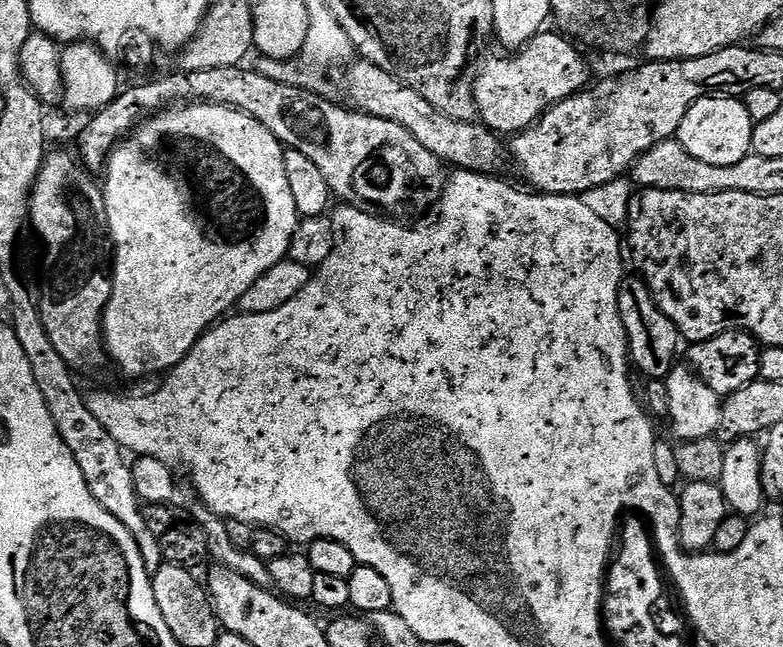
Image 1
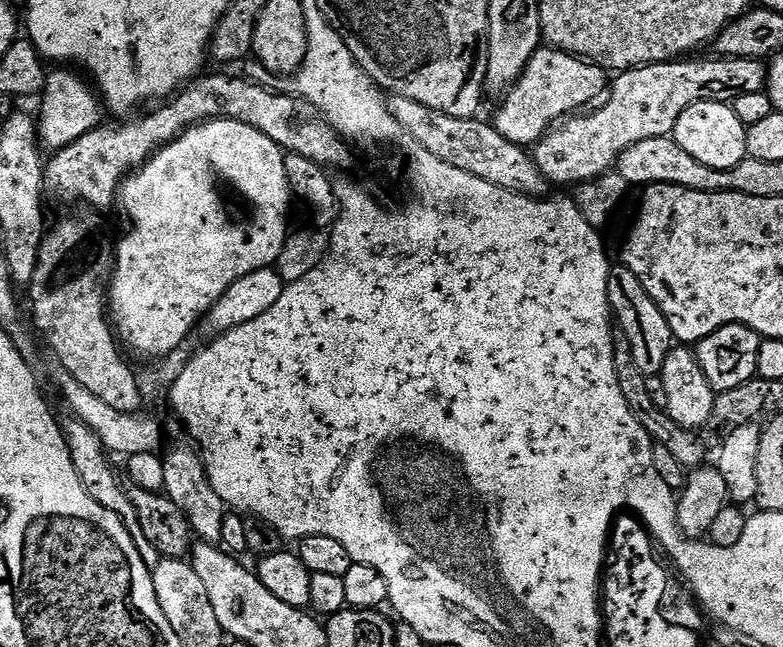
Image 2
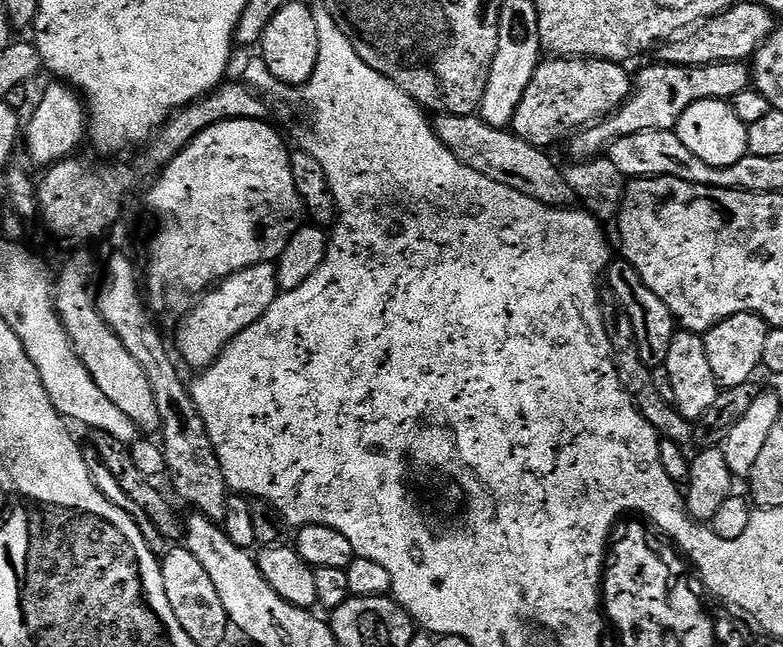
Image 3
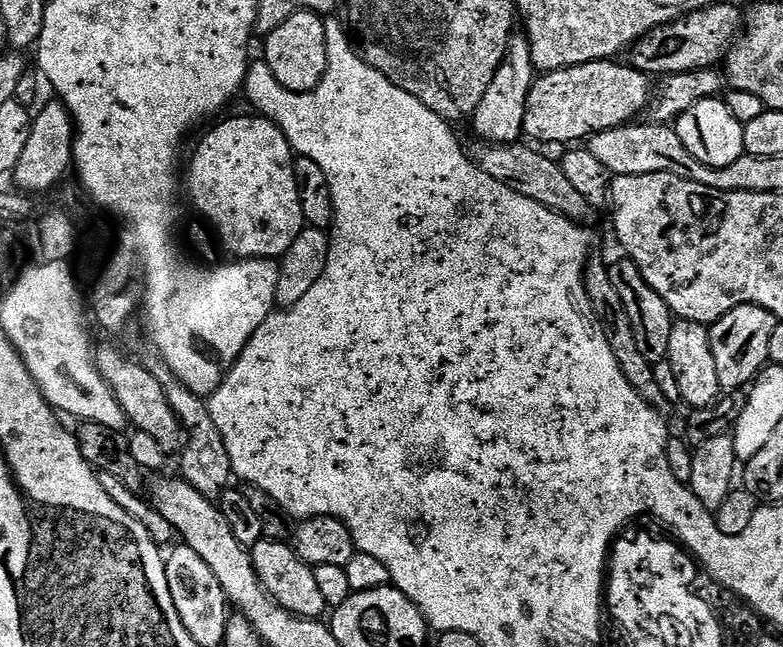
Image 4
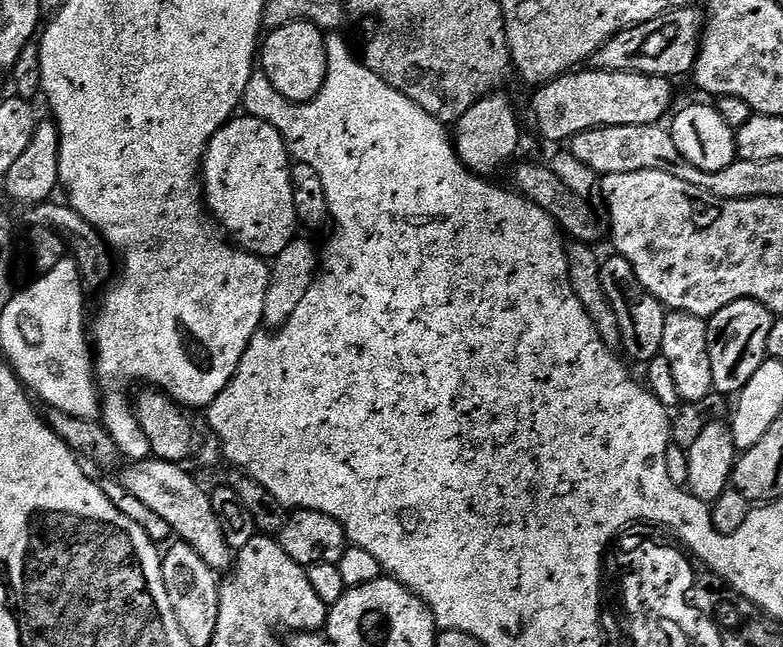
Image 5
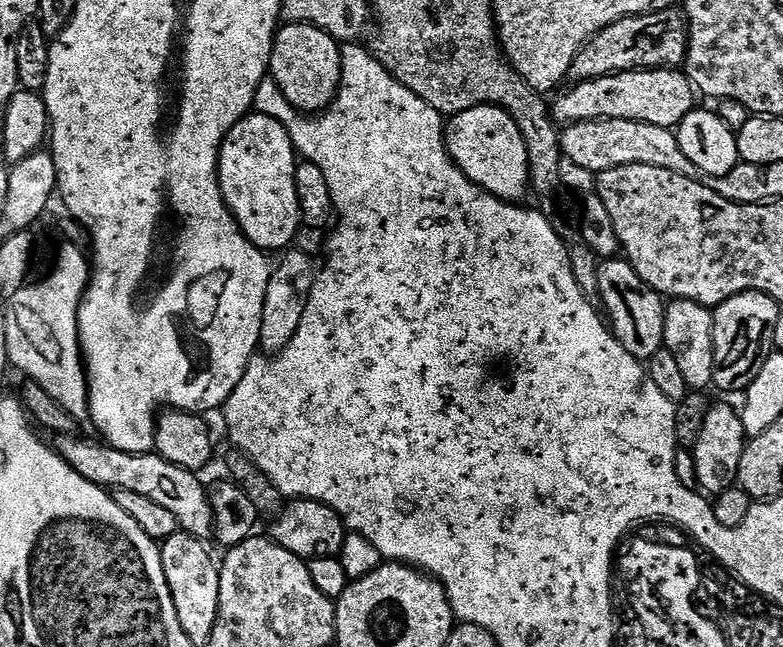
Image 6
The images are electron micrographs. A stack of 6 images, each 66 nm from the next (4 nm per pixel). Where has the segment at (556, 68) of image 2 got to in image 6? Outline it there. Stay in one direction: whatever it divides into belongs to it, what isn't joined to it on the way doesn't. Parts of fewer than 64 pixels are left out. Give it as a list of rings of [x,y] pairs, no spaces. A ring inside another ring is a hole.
[[[670,68],[615,72],[612,76],[581,80],[568,87],[565,87],[555,97],[557,100],[553,99],[550,104],[550,115],[560,126],[606,119],[637,120],[675,129],[684,121],[686,114],[690,114],[697,107],[696,100],[698,101],[698,93],[687,75],[683,71]]]

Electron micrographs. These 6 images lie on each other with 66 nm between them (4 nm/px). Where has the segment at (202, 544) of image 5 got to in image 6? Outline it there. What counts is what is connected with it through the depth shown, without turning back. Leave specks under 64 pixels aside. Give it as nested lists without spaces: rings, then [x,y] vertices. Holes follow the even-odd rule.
[[[60,434],[55,437],[54,447],[57,454],[65,460],[82,478],[94,482],[98,487],[111,490],[134,490],[134,494],[142,494],[142,498],[150,498],[150,502],[158,502],[158,506],[170,510],[174,514],[179,531],[188,532],[201,541],[207,541],[213,535],[216,523],[212,507],[208,501],[209,489],[199,479],[197,473],[186,470],[182,466],[174,466],[174,462],[166,462],[166,458],[151,452],[123,452],[112,448],[99,439],[87,440],[81,434]]]

